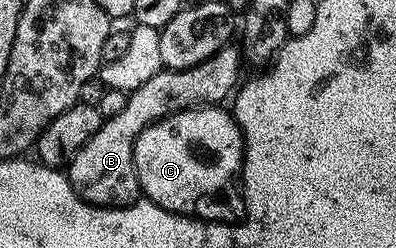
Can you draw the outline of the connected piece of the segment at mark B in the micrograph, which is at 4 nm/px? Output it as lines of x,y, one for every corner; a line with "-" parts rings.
230,45
219,53
215,53
215,57
203,61
203,65
195,65
195,69
162,70
142,88
130,94
123,113
114,119
104,120
99,133
95,133
95,137
91,137
91,141
87,141
87,145
83,145
83,149
79,149
79,153
74,155
68,164
69,184
75,189
77,196
91,207
130,207
133,203
138,202
143,195
135,165
135,145
139,141
139,137
147,128
157,124
160,119
167,119
170,115
178,115
180,111
197,111
200,107
220,107
228,104
229,94
231,94
231,99
242,82
241,63
243,64
242,48

